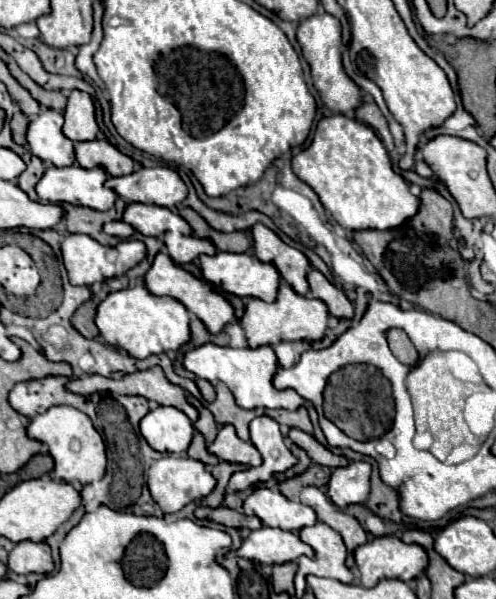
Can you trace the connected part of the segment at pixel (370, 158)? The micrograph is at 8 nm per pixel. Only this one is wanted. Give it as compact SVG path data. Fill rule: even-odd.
M343 114L321 118L311 146L293 156L291 166L317 192L331 218L349 232L397 228L419 210L419 198L411 194L409 182L395 174L389 154L373 128Z

